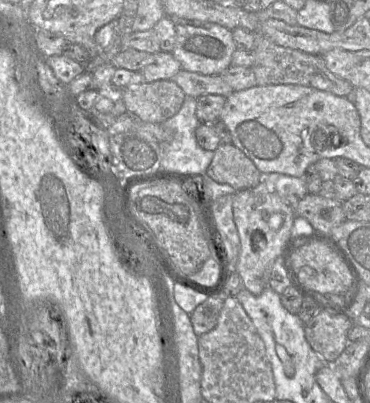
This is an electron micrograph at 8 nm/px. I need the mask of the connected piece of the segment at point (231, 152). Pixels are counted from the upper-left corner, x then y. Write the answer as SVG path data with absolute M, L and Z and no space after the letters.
M233 144L220 145L214 151L207 169L208 176L221 184L228 184L236 191L256 187L262 174L254 163Z

